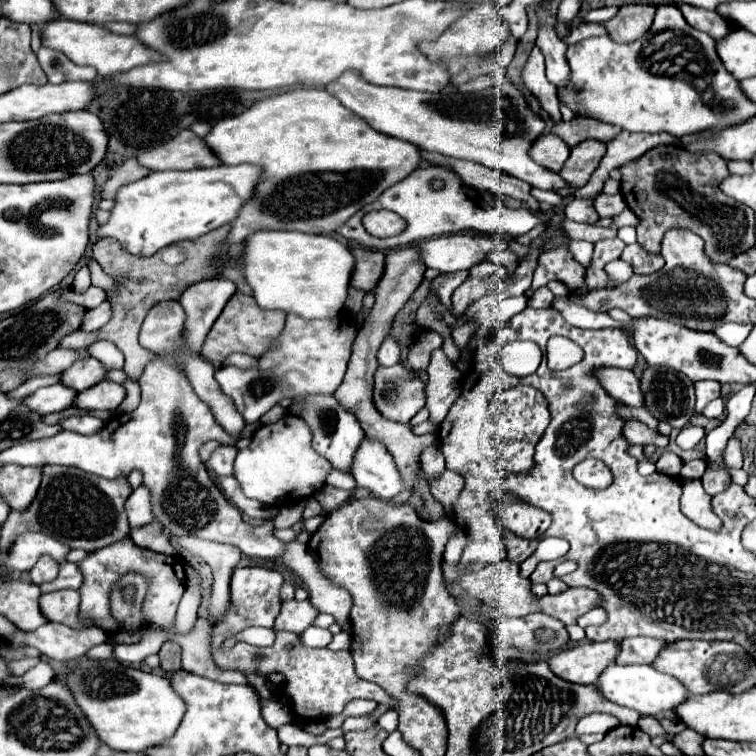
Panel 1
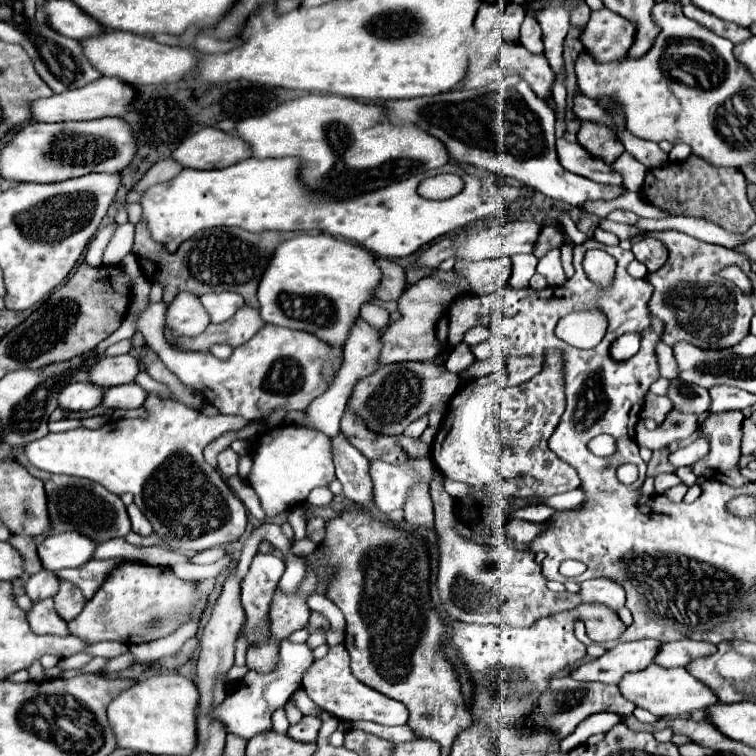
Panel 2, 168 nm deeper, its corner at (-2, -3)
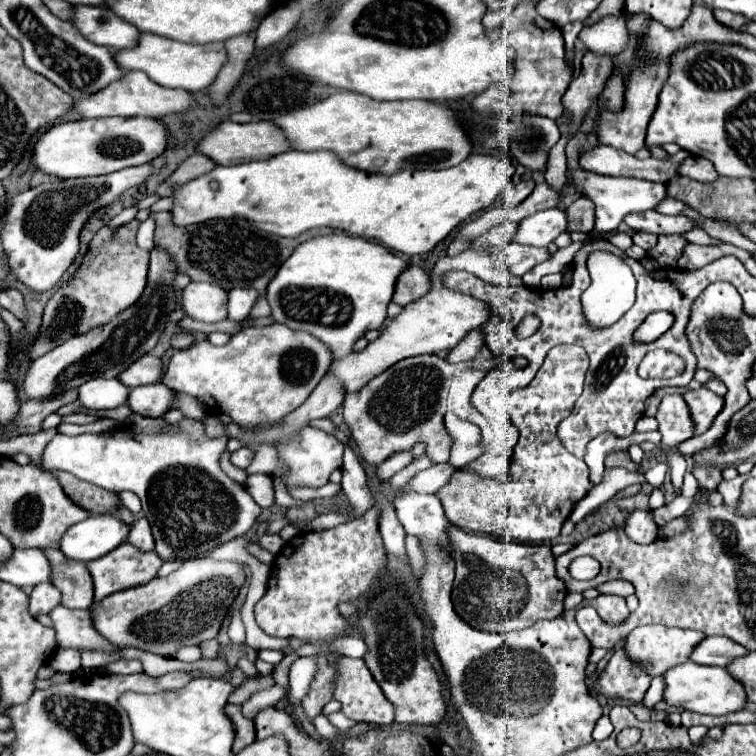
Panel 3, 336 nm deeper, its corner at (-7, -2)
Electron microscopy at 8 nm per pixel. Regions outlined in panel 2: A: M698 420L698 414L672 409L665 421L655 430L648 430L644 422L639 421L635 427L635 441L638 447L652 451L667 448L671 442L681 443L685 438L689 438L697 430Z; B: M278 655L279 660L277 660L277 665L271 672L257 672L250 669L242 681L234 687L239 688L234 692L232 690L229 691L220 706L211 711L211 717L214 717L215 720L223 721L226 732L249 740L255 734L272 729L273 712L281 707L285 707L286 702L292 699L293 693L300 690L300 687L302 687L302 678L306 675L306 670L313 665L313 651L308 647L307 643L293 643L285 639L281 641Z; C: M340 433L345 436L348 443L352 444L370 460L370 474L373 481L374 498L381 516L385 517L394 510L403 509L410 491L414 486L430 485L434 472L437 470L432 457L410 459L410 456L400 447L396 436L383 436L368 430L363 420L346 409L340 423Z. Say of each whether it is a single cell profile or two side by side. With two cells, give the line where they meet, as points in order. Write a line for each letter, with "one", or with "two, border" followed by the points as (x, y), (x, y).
A: one
B: one
C: two, border (409, 458), (401, 463), (390, 463), (381, 459), (370, 461)

